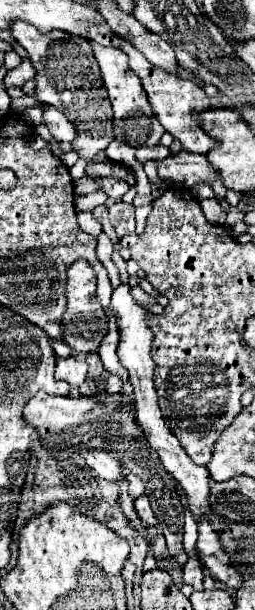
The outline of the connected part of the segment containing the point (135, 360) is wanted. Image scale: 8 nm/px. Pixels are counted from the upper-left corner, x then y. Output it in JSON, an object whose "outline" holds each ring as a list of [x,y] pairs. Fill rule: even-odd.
{"outline":[[[120,284],[114,294],[112,294],[112,308],[116,312],[116,322],[118,322],[118,330],[120,330],[120,342],[118,342],[118,358],[122,362],[122,366],[128,370],[130,374],[130,384],[134,390],[134,400],[136,400],[136,418],[138,424],[144,430],[144,436],[148,440],[148,444],[152,446],[152,450],[158,452],[160,462],[164,464],[166,472],[170,472],[184,488],[184,492],[188,494],[188,504],[190,510],[194,514],[194,518],[200,516],[208,516],[212,522],[212,528],[218,532],[222,530],[222,526],[218,526],[220,522],[224,522],[222,516],[216,516],[210,512],[210,502],[208,502],[208,482],[210,482],[210,472],[206,470],[206,466],[196,466],[190,456],[186,454],[186,450],[182,450],[178,438],[170,432],[170,428],[166,426],[164,418],[162,418],[162,410],[158,406],[158,394],[152,382],[152,374],[154,374],[154,360],[152,360],[152,340],[154,334],[150,332],[148,320],[154,316],[154,312],[142,308],[130,294],[130,286]]]}

